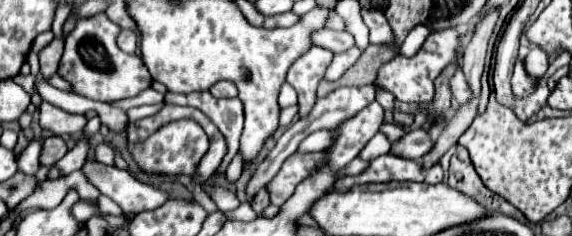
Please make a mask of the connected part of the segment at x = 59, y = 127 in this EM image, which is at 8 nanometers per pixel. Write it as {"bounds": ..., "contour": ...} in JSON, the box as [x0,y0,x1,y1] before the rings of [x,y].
{"bounds":[39,101,87,137],"contour":[[[45,101],[39,105],[39,121],[41,121],[43,129],[51,129],[55,135],[67,133],[73,137],[77,137],[87,123],[85,115],[67,113],[67,111],[63,111],[51,103],[45,103]]]}

